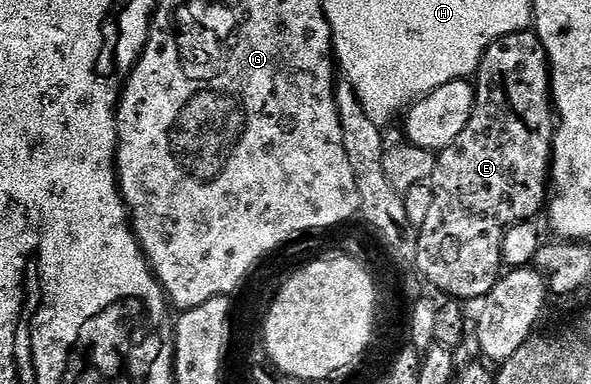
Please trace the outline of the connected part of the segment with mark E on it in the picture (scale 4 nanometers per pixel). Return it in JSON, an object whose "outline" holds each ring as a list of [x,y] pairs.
{"outline":[[[518,31],[516,33],[508,33],[505,37],[498,37],[496,41],[492,41],[489,44],[488,49],[485,51],[484,57],[481,59],[481,64],[479,66],[480,72],[483,74],[485,72],[485,77],[489,80],[489,94],[486,97],[483,97],[483,100],[476,106],[475,112],[472,117],[469,118],[469,122],[467,123],[467,127],[463,132],[461,132],[461,136],[457,138],[455,144],[447,149],[440,150],[439,153],[439,160],[437,163],[437,171],[435,174],[435,188],[433,190],[433,194],[435,195],[435,203],[431,207],[431,213],[427,216],[426,225],[423,226],[419,230],[419,248],[416,250],[415,258],[417,262],[417,268],[419,270],[420,275],[422,274],[424,280],[435,286],[441,288],[443,292],[447,293],[450,298],[456,299],[458,302],[467,303],[467,301],[477,301],[480,299],[488,298],[489,294],[492,293],[493,288],[497,286],[497,282],[501,280],[503,276],[503,262],[501,257],[501,244],[504,242],[504,237],[506,230],[512,228],[513,225],[517,225],[521,222],[536,218],[538,214],[537,212],[544,210],[547,205],[547,196],[545,197],[545,185],[547,189],[547,182],[550,180],[551,177],[551,141],[550,138],[547,136],[544,137],[543,134],[540,133],[537,129],[532,129],[529,125],[537,125],[541,121],[541,117],[545,117],[548,113],[551,113],[551,66],[549,64],[549,56],[545,53],[545,47],[541,40],[537,37],[536,32],[533,31]]]}

